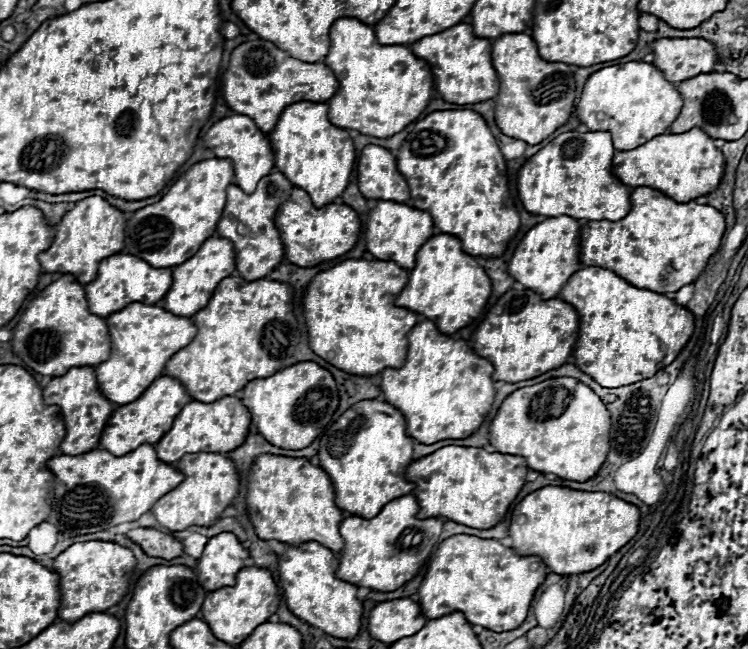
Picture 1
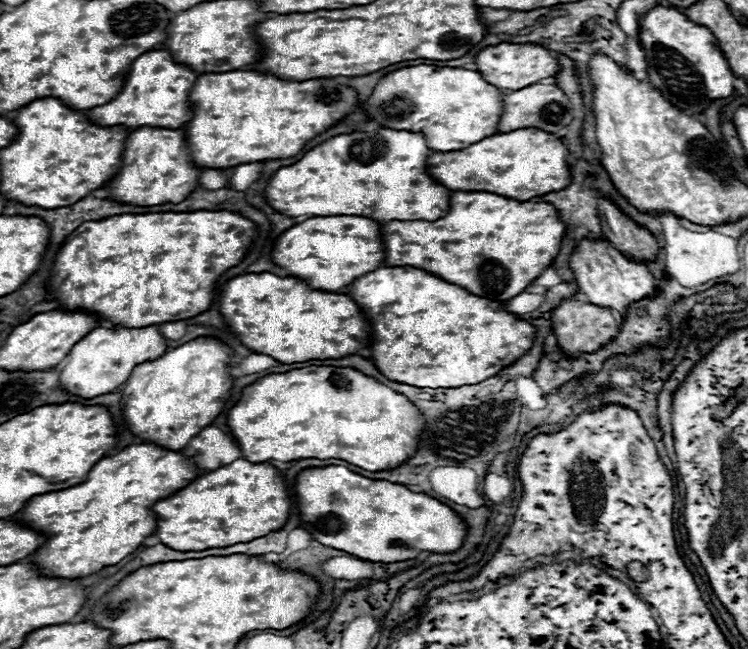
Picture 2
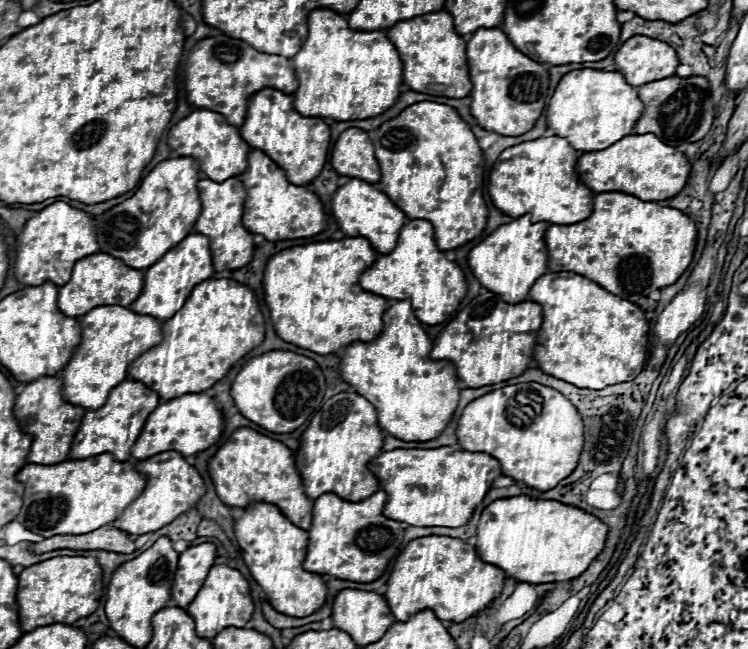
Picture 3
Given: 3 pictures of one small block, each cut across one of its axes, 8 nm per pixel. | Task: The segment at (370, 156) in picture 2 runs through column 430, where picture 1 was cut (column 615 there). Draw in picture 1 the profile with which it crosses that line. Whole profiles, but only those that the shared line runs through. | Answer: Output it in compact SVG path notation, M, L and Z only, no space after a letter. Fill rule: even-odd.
M566 132L556 136L550 144L538 150L534 156L526 160L518 174L518 196L524 208L532 214L542 216L572 216L576 220L610 220L616 222L624 218L630 210L630 188L624 186L612 174L612 158L616 150L612 146L612 136L608 132ZM572 140L580 140L582 146L578 150L568 148Z

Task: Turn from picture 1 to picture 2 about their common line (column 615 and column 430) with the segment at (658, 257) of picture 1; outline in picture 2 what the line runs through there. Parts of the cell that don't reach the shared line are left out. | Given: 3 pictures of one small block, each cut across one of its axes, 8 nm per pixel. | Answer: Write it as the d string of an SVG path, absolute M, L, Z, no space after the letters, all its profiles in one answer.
M456 190L450 198L450 214L438 222L386 222L382 238L386 246L386 266L414 266L432 272L446 282L458 284L482 298L508 300L522 294L554 262L560 252L566 224L548 202L520 202L490 192Z

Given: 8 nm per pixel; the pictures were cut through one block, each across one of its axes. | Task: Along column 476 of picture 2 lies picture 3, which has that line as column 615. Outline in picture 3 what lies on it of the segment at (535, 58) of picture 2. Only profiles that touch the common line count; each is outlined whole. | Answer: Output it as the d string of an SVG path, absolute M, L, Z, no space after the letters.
M648 36L628 38L614 56L616 72L620 72L630 86L674 76L678 64L678 54L666 42Z

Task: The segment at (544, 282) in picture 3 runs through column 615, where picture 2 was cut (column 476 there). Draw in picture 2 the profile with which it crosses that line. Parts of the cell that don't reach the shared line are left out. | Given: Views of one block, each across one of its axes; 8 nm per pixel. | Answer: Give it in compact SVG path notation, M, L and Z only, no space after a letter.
M384 266L370 274L364 274L346 292L366 310L374 326L374 344L370 348L372 360L378 370L396 382L404 382L418 388L460 388L480 384L500 370L512 366L524 356L532 344L536 328L522 320L518 314L506 310L506 302L482 298L468 290L450 284L426 270L412 266Z

